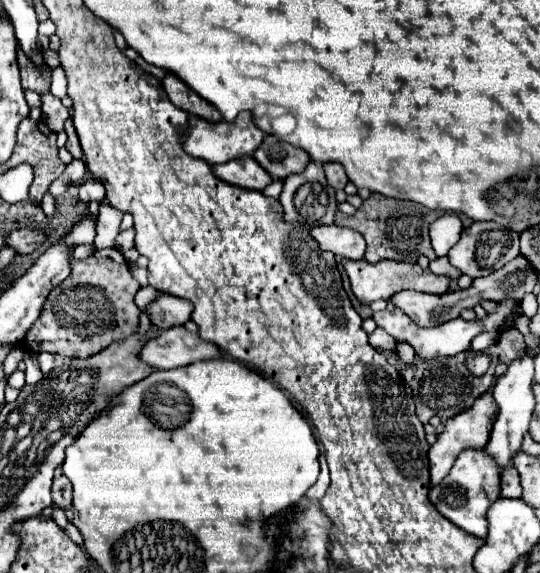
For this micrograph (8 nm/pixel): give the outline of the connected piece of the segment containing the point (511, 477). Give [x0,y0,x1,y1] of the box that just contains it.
[502,466,522,498]

